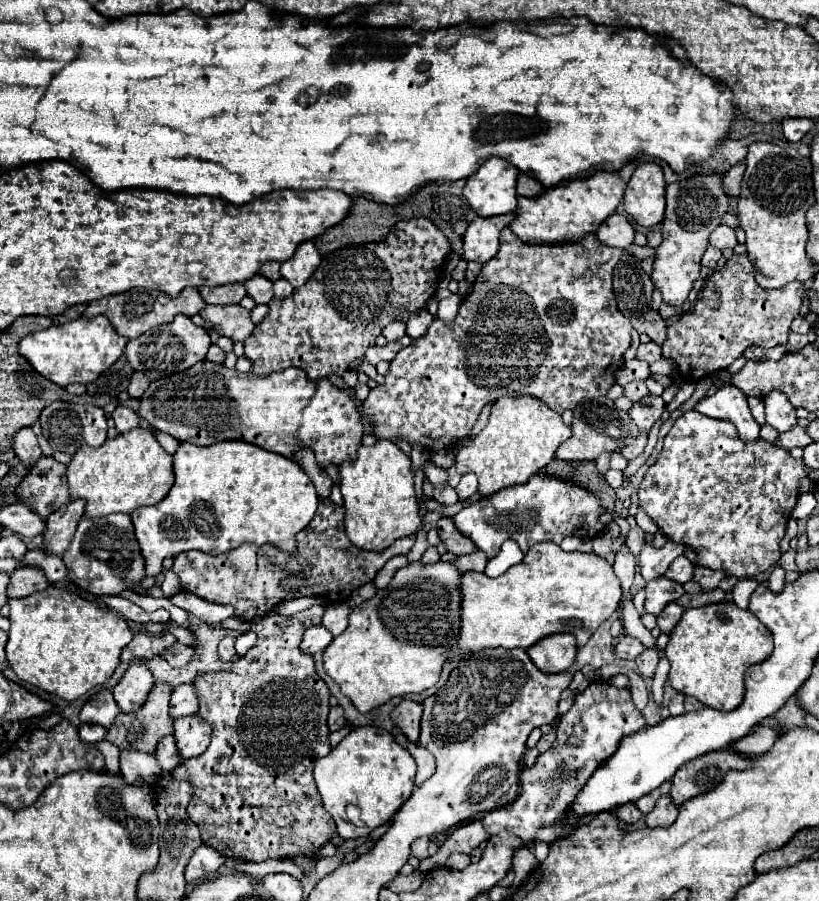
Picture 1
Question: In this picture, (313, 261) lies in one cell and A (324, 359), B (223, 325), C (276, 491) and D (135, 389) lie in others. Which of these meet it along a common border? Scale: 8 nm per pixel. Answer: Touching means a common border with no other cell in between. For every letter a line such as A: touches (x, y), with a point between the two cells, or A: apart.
A: touches (311, 274)
B: apart
C: apart
D: apart

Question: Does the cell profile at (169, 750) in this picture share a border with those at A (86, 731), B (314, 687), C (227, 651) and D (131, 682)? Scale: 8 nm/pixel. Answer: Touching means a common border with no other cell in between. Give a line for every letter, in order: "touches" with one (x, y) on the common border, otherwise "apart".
A: apart
B: touches (175, 766)
C: apart
D: apart

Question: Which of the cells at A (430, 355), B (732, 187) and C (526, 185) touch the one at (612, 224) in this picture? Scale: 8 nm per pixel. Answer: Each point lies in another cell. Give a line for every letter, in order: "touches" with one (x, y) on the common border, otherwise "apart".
A: touches (607, 244)
B: apart
C: apart

